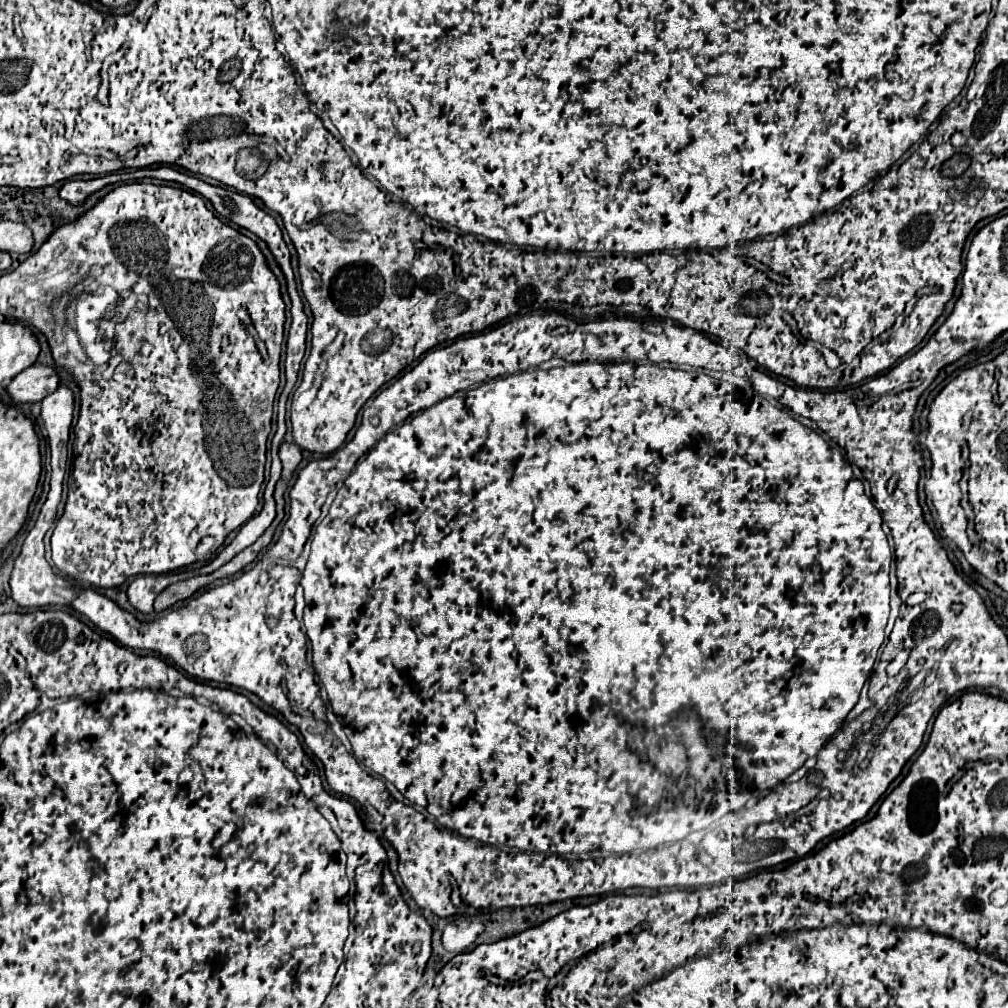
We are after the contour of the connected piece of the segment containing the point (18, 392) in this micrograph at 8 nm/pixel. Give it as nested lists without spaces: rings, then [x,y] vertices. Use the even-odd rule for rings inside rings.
[[[35,364],[23,370],[15,376],[15,380],[9,384],[7,392],[15,402],[41,402],[47,394],[55,392],[59,388],[59,374],[55,368]]]

